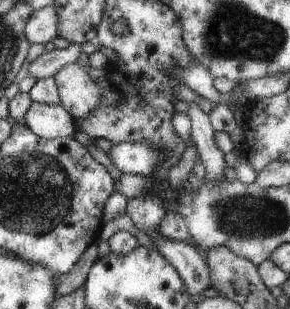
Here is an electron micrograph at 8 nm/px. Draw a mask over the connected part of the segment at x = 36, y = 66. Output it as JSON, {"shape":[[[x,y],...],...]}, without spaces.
{"shape":[[[70,44],[65,49],[54,48],[52,51],[45,51],[37,59],[29,63],[27,68],[29,77],[33,80],[40,80],[54,76],[65,65],[77,62],[81,52],[80,44]]]}

